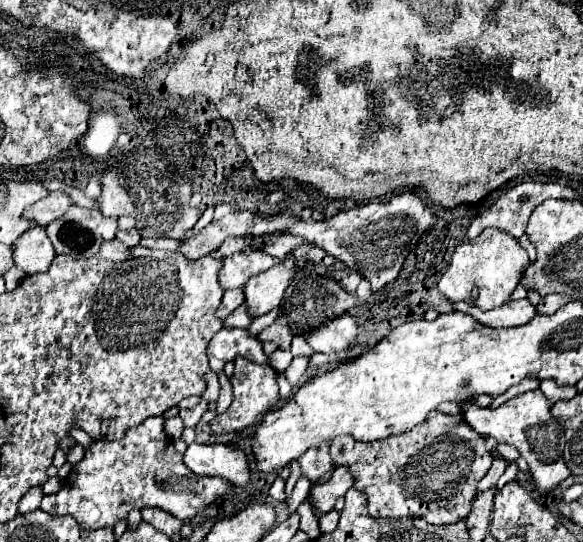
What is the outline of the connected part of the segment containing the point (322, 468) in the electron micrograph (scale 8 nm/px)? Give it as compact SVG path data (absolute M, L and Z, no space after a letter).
M323 442L323 446L319 446L315 450L307 450L307 454L303 454L299 458L299 466L311 482L315 482L317 478L321 478L323 474L327 474L329 470L335 468L335 464L331 462L329 448L331 448L331 442Z

